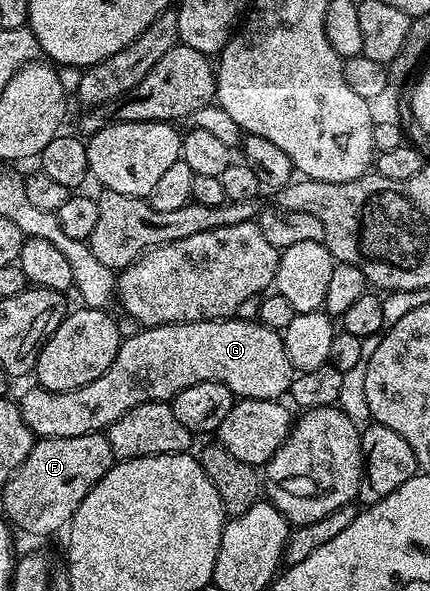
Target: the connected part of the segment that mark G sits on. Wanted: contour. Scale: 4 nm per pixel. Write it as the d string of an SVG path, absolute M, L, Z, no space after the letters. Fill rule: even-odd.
M229 317L193 323L163 323L157 327L145 327L137 332L137 335L132 335L129 339L127 336L121 342L110 369L106 369L102 377L94 377L90 385L69 391L51 391L39 385L32 385L32 388L18 399L18 406L22 419L32 430L33 436L57 439L104 433L110 425L114 425L114 421L118 421L118 417L122 417L122 413L130 413L130 409L138 405L171 401L178 393L182 393L182 389L190 389L190 385L198 385L202 381L226 385L226 389L230 389L233 396L245 399L279 400L289 394L294 368L286 353L283 334L270 329L265 323Z

